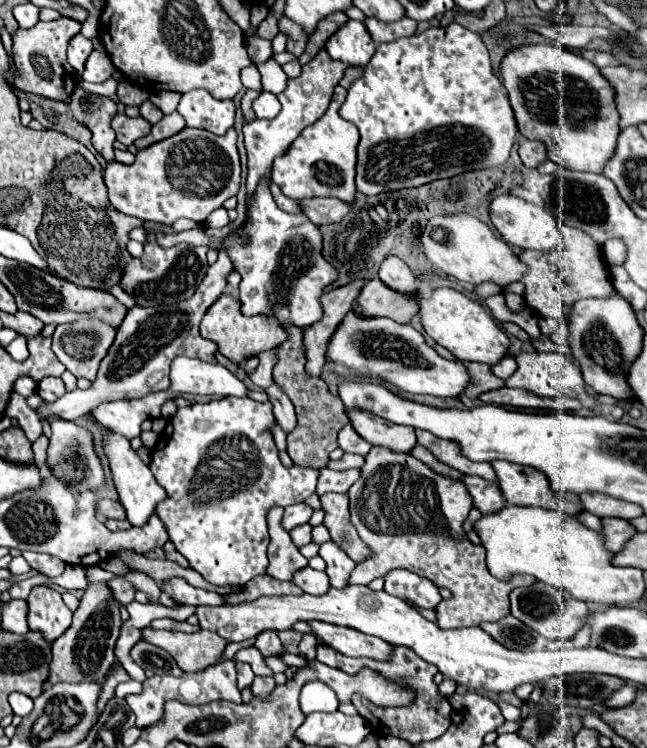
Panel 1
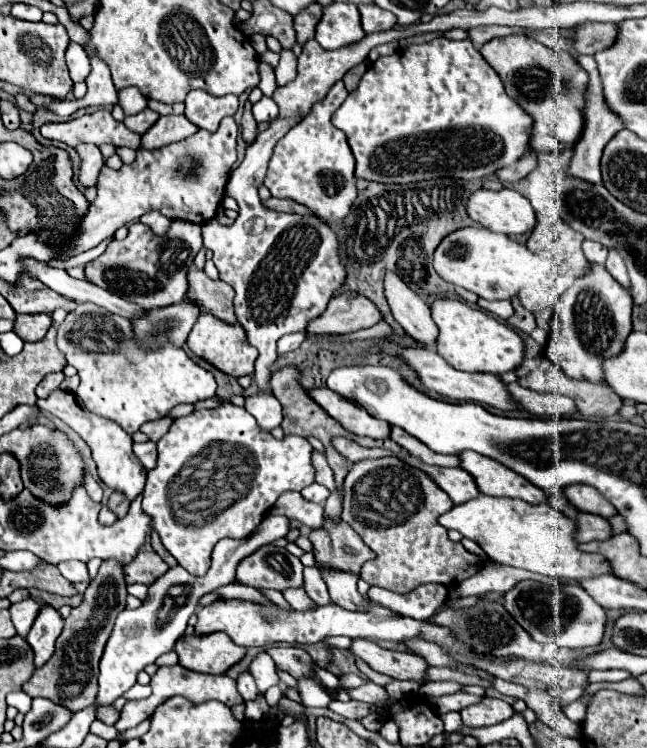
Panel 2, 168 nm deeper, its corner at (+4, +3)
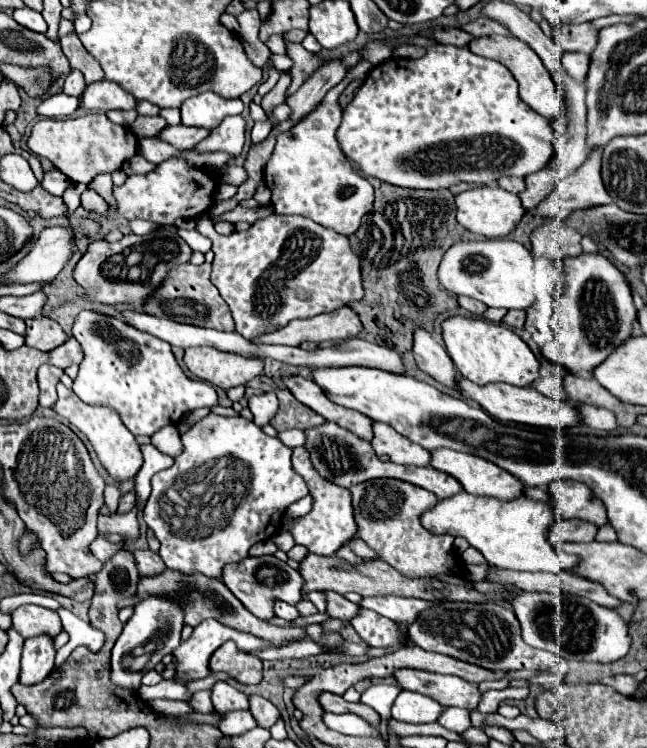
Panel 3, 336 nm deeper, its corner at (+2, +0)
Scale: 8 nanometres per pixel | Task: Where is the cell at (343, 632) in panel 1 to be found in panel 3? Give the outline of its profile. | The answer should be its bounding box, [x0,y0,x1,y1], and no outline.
[393,668,481,710]

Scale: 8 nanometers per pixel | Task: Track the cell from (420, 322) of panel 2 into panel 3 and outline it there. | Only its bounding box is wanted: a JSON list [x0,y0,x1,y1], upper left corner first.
[413,328,459,388]

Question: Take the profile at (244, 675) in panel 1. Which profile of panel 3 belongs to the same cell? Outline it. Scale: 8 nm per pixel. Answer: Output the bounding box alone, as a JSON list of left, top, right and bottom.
[249,696,279,728]

